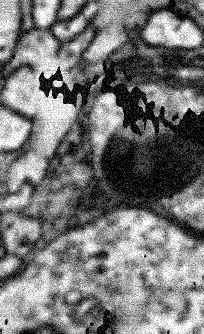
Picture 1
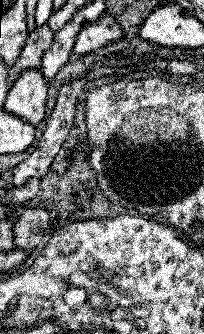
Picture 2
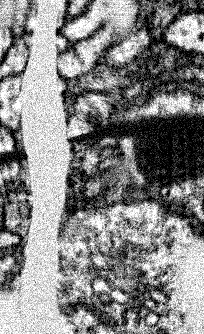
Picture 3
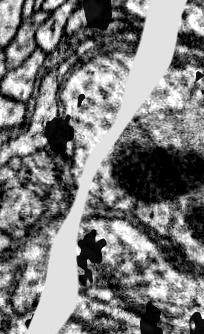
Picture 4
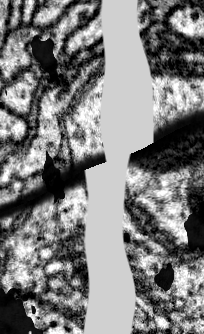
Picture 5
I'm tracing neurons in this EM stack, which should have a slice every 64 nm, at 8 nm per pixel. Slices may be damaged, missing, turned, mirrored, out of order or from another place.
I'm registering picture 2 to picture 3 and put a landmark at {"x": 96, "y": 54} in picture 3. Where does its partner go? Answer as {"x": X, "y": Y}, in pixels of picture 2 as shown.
{"x": 70, "y": 38}

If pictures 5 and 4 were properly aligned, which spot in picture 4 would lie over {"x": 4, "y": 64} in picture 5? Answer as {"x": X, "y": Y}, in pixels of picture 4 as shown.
{"x": 14, "y": 48}

